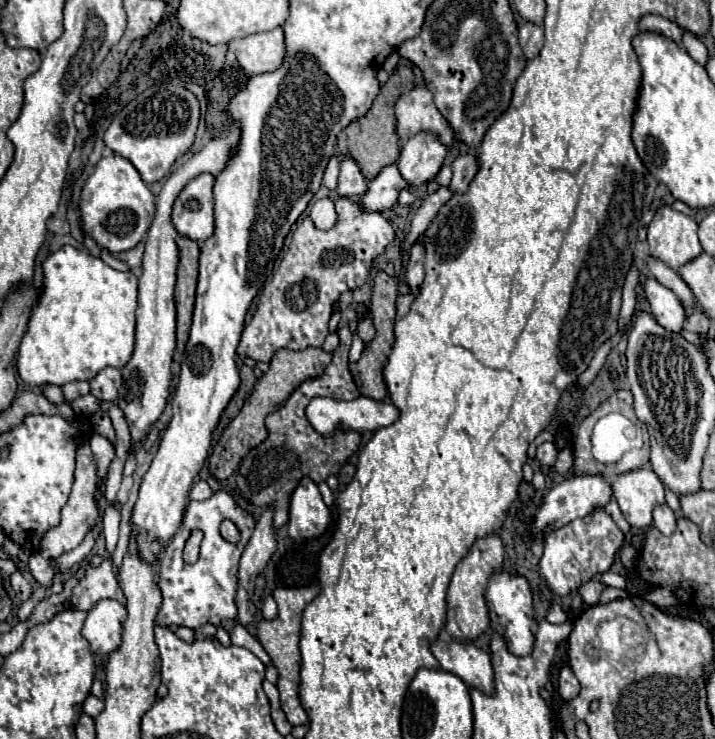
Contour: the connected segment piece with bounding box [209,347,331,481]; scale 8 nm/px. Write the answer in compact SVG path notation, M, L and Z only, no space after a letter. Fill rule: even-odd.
M307 347L303 351L291 351L291 349L277 351L271 361L269 371L255 383L255 389L253 389L251 397L247 399L247 403L223 431L223 435L213 451L213 457L209 457L209 473L219 481L227 479L237 469L237 465L247 455L247 451L251 451L261 441L265 441L265 437L267 437L265 417L269 413L277 411L289 399L289 395L297 389L297 385L301 385L307 379L319 377L325 371L325 367L329 365L329 361L331 361L331 353L317 349L317 347Z

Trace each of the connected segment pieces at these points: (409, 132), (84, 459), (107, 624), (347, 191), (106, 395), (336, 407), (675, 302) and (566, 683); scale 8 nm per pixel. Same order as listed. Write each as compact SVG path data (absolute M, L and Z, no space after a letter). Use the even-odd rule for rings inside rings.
M419 85L399 97L395 105L395 117L401 143L405 143L419 131L431 131L439 135L441 143L445 145L453 143L453 131L445 117L435 107L433 95L425 85Z
M85 441L85 445L79 445L77 447L77 467L75 467L75 483L73 483L73 489L71 489L71 495L69 495L69 501L67 505L61 509L61 521L57 527L49 529L49 533L45 533L45 537L41 539L41 549L39 549L39 555L43 555L45 559L53 559L53 557L59 557L71 549L75 549L85 533L89 529L93 529L93 525L97 523L99 519L99 507L93 499L93 493L97 489L97 475L95 475L95 465L93 465L93 459L91 459L91 449L89 449L89 441Z
M103 599L89 611L81 633L93 653L109 655L119 649L125 615L125 607L113 599Z
M343 155L341 157L341 173L339 173L339 187L337 187L339 195L357 201L365 193L367 187L369 187L369 181L361 173L357 161L353 161L353 157L349 157L349 155Z
M107 367L91 381L91 395L95 395L99 401L115 401L117 399L117 385L121 385L121 371Z
M363 395L357 399L351 399L351 401L315 397L315 399L311 399L311 403L307 407L307 417L309 417L311 425L315 427L315 431L319 431L321 435L331 435L337 427L353 429L353 431L361 433L361 431L377 431L381 427L395 423L399 417L399 409L389 401L373 401L371 397L363 397Z
M651 277L645 281L645 297L651 305L651 313L655 315L661 327L675 331L675 333L683 329L685 309L671 289L663 287L661 283L657 283L657 279Z
M563 667L559 673L559 693L565 701L571 701L579 693L579 681L569 667Z

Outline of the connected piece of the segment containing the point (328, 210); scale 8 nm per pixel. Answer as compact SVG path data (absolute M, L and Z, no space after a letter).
M319 199L311 207L311 219L319 229L331 229L337 223L337 213L331 199Z

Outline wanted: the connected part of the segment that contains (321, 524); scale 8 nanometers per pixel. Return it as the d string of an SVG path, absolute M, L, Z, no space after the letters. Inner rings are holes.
M303 477L295 493L291 495L291 511L289 511L289 537L295 543L303 543L307 539L317 539L325 533L331 521L329 509L321 499L317 485Z

